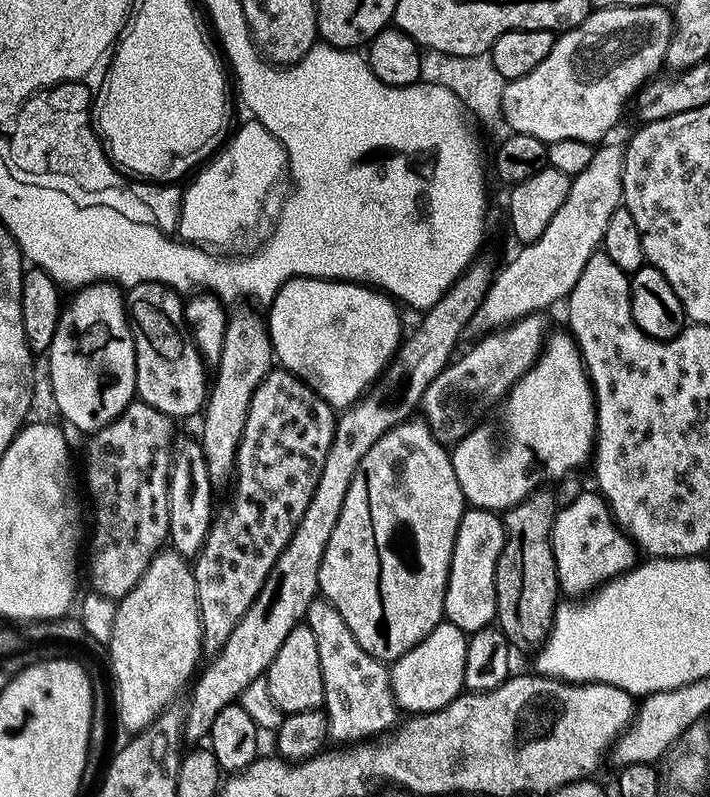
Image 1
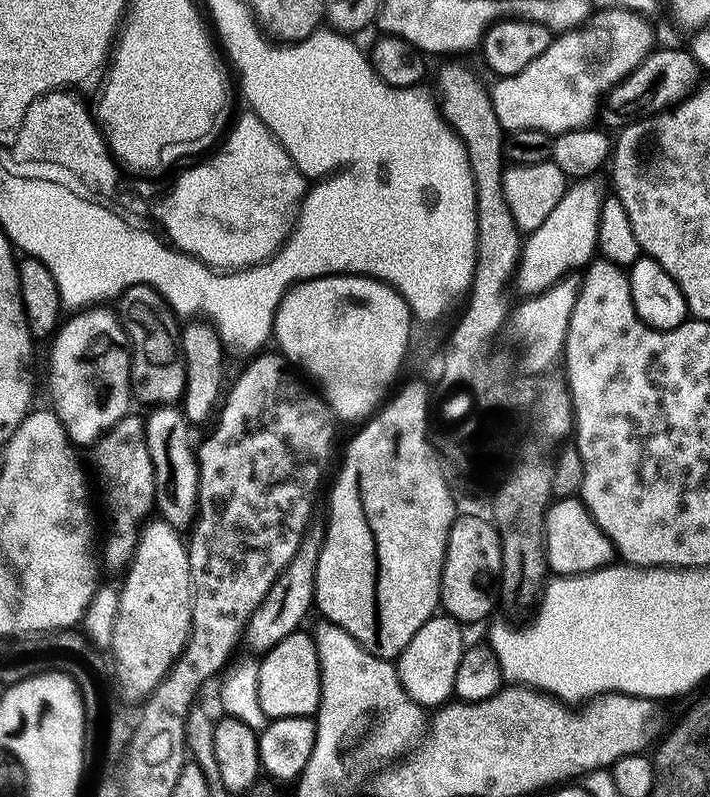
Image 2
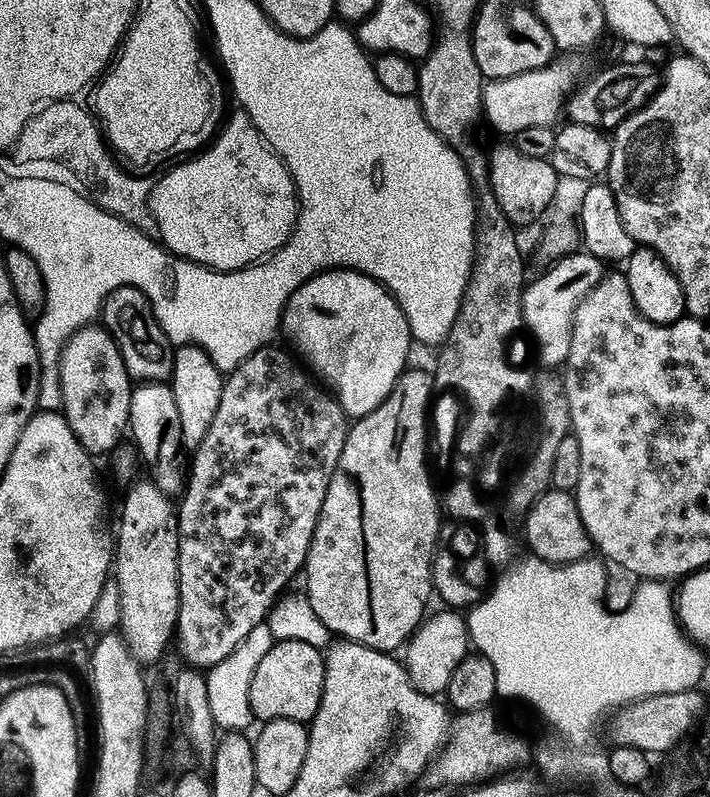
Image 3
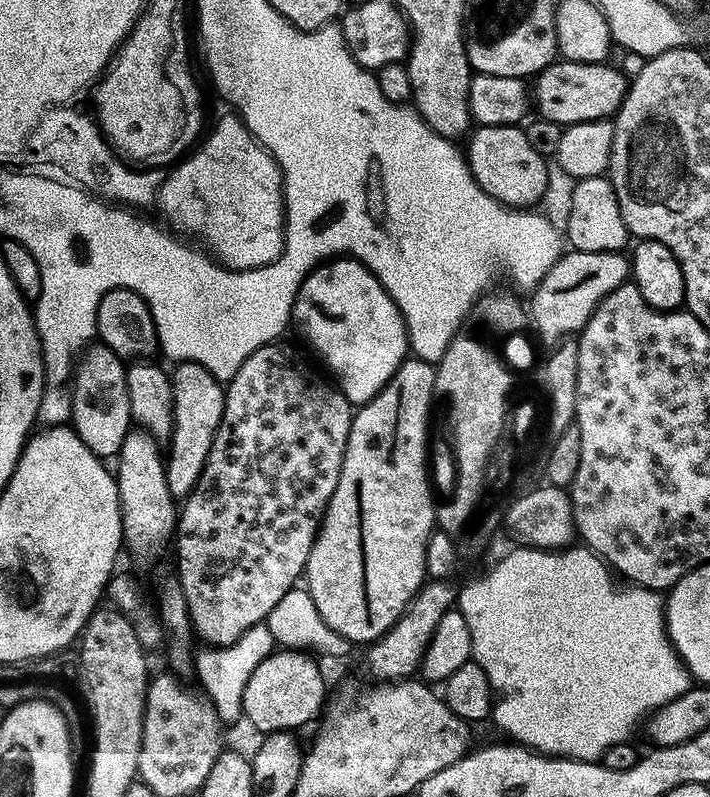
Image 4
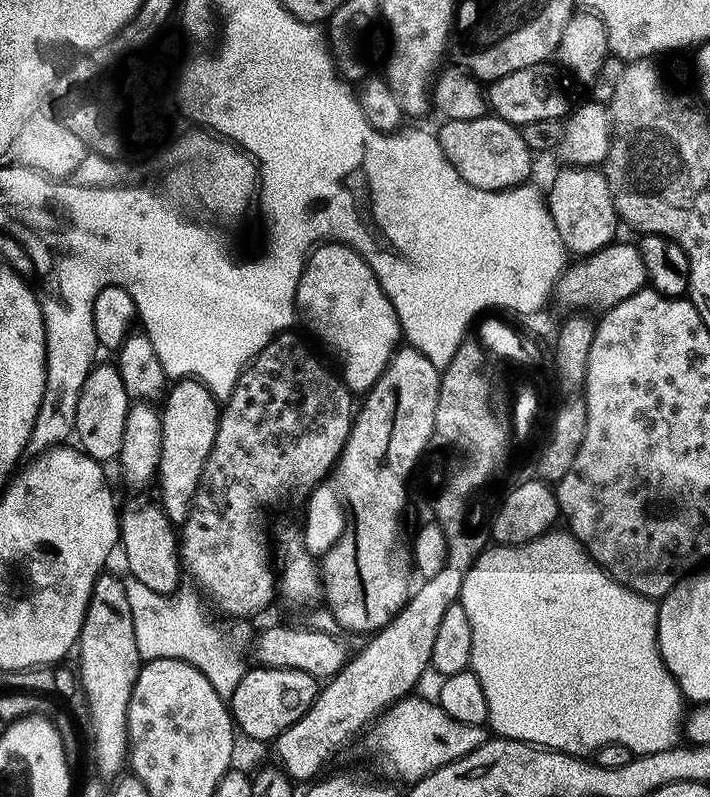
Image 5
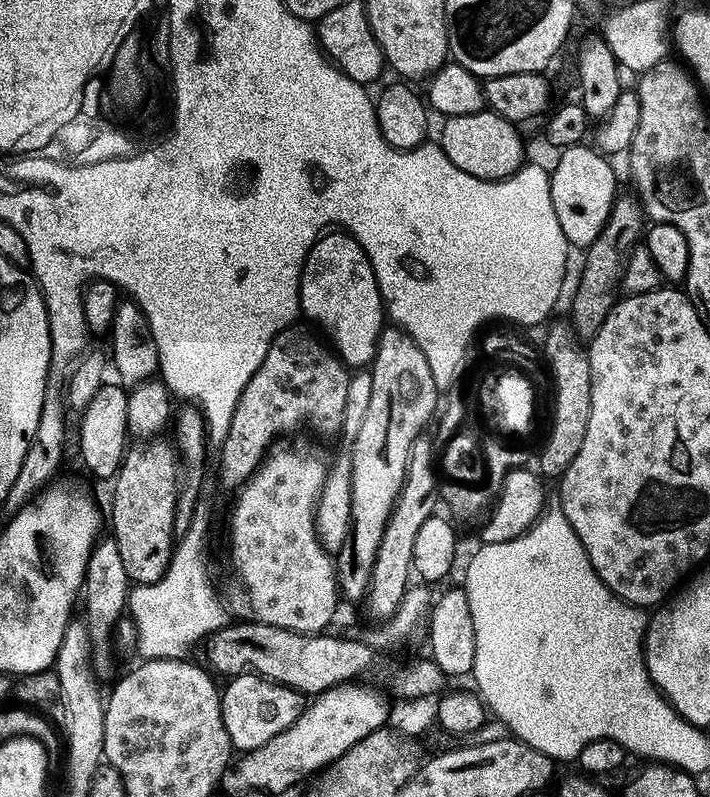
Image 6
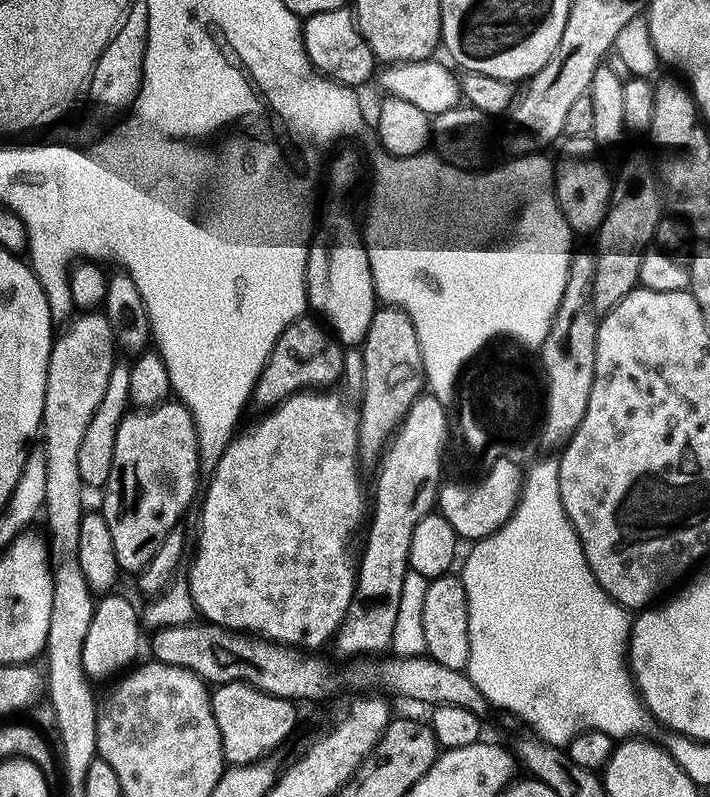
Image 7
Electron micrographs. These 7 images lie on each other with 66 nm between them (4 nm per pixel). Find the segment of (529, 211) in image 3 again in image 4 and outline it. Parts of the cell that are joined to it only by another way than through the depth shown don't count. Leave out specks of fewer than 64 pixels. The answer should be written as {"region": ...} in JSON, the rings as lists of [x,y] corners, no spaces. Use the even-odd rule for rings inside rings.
{"region":[[[485,124],[477,127],[467,137],[466,143],[468,168],[476,179],[476,185],[486,195],[497,200],[499,204],[517,210],[531,209],[543,201],[549,161],[530,146],[530,139],[523,127],[515,124]]]}

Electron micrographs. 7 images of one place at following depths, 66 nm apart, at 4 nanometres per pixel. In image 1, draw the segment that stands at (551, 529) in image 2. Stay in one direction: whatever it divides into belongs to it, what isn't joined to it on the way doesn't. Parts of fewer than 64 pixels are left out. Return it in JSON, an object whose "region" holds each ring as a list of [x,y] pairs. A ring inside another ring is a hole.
{"region":[[[581,491],[568,505],[556,513],[552,524],[552,549],[560,591],[565,597],[576,598],[591,593],[609,580],[624,575],[638,560],[638,549],[623,528],[612,517],[607,500],[599,491]]]}

